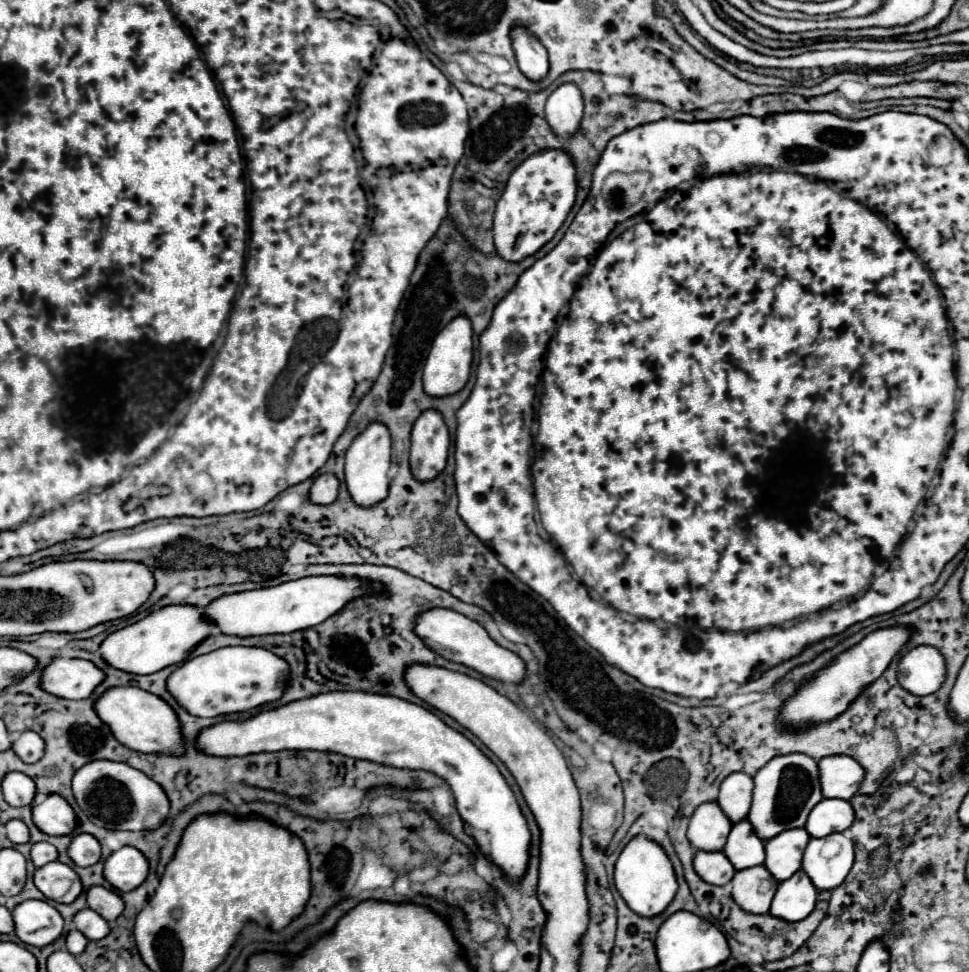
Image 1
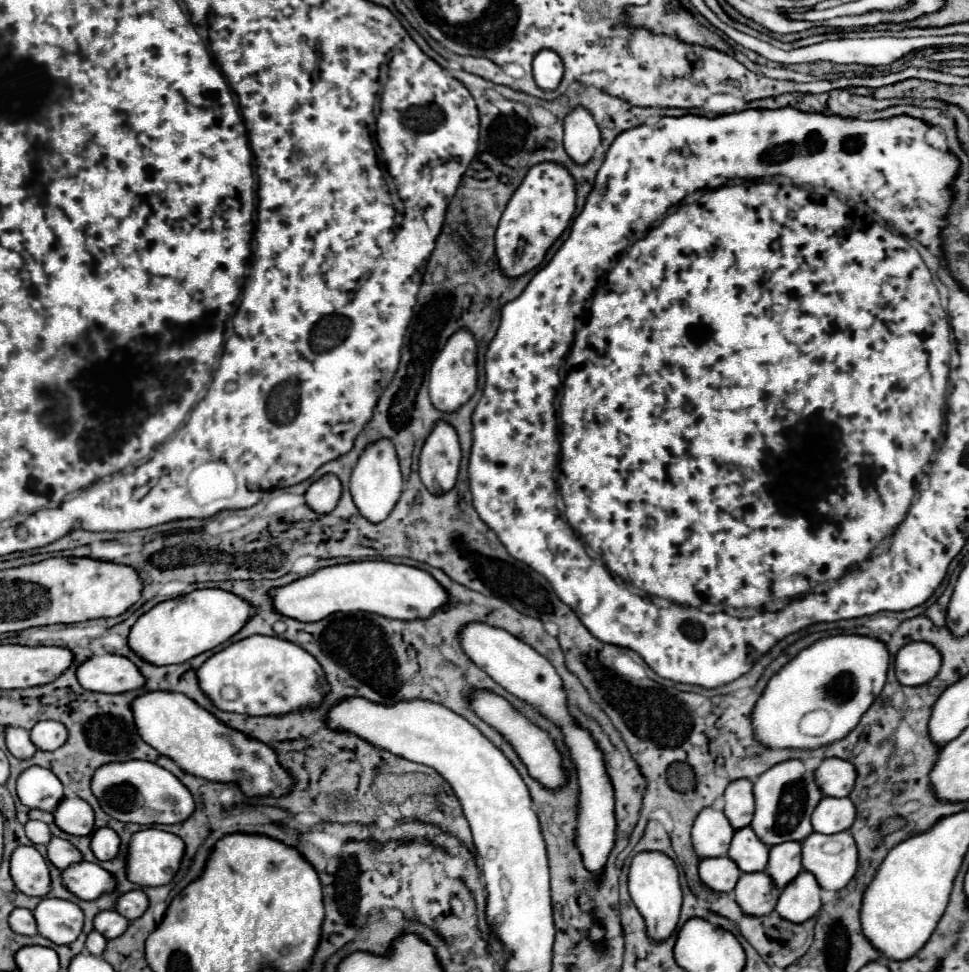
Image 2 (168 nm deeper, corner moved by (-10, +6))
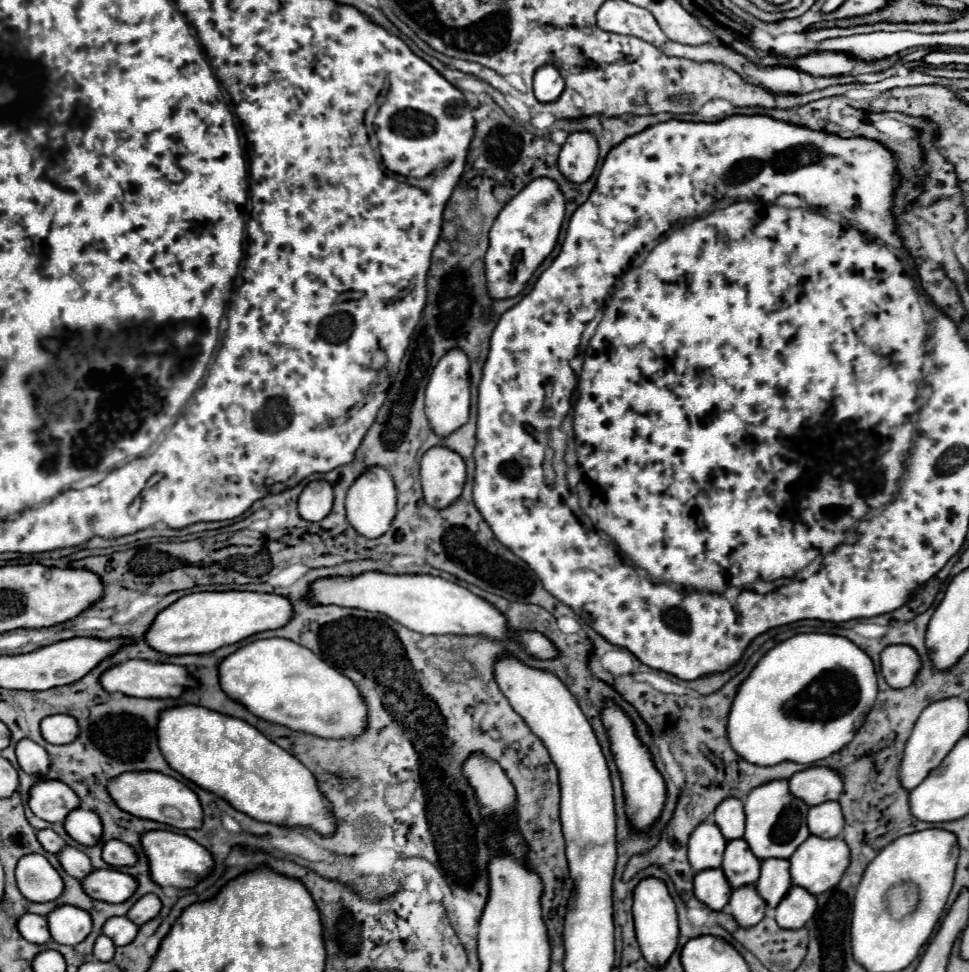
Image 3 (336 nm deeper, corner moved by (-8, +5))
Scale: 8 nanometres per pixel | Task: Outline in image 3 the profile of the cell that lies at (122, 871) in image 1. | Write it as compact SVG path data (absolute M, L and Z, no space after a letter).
M150 830L142 836L142 846L150 862L152 880L160 886L172 886L172 888L194 888L202 878L206 878L214 870L214 856L210 850L194 842L192 838L170 832L170 830Z

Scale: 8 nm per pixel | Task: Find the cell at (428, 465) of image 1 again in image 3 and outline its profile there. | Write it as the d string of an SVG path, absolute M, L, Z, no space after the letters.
M444 446L430 448L420 462L420 480L426 504L436 510L448 508L464 488L466 464L460 454Z

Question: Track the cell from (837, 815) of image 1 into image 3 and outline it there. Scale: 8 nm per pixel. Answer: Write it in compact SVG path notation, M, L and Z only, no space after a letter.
M838 802L812 806L808 812L808 830L820 838L836 838L844 828L844 816Z

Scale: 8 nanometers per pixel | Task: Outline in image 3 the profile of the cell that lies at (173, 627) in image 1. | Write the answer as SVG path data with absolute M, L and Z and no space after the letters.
M196 592L176 600L172 606L162 610L146 632L148 644L168 656L212 652L216 648L236 644L252 634L264 630L276 630L286 626L294 616L292 604L280 594L260 592Z

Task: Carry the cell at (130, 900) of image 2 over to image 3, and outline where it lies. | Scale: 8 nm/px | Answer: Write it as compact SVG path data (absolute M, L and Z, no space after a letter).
M146 894L146 896L142 896L142 898L132 906L132 910L128 912L128 918L130 918L134 924L142 926L142 924L146 924L148 920L156 918L158 912L160 912L160 908L162 908L160 898L158 898L156 894Z

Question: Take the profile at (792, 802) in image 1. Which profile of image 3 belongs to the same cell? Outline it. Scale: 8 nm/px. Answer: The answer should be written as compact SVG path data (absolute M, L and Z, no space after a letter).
M774 780L754 788L744 800L744 814L746 814L744 840L748 842L752 854L758 860L790 858L792 852L810 836L806 826L808 806L790 794L786 780Z

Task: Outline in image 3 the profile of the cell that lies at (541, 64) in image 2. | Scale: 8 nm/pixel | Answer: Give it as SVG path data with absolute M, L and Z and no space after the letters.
M542 66L538 68L536 76L534 76L534 96L538 102L548 104L560 98L560 94L564 92L564 80L560 76L560 72L554 66Z

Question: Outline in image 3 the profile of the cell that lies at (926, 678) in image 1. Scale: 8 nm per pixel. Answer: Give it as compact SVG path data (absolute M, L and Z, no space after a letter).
M888 646L880 654L880 672L890 688L906 688L920 670L920 658L912 646Z

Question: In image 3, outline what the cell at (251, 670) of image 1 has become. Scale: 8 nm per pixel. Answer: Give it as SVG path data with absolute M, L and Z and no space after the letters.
M268 638L256 640L234 654L222 660L220 664L220 684L222 690L228 692L230 698L244 704L254 716L282 724L286 728L306 732L320 738L334 738L334 740L354 740L362 736L368 728L368 704L360 696L360 690L336 668L328 666L322 658L318 658L312 650L284 638Z

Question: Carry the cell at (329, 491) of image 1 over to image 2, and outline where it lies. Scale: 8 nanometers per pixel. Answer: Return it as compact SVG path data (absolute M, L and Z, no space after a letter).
M324 475L310 485L306 491L306 505L312 507L316 513L330 513L342 495L342 485L336 475Z

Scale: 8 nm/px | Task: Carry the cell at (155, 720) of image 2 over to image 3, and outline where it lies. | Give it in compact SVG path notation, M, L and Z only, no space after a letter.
M174 706L160 714L158 746L166 762L178 774L198 784L200 788L224 798L236 810L248 814L254 820L288 828L306 826L324 838L336 834L336 816L332 812L332 804L328 804L328 798L320 792L312 772L304 768L304 764L300 764L300 760L296 760L290 752L268 740L264 734L260 734L254 726L250 726L244 720L212 712L202 706Z

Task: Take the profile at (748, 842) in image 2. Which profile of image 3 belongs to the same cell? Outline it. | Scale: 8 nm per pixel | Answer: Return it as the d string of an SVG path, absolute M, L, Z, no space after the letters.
M730 840L726 844L720 868L732 888L740 888L744 884L756 884L760 876L760 860L750 852L744 840Z

